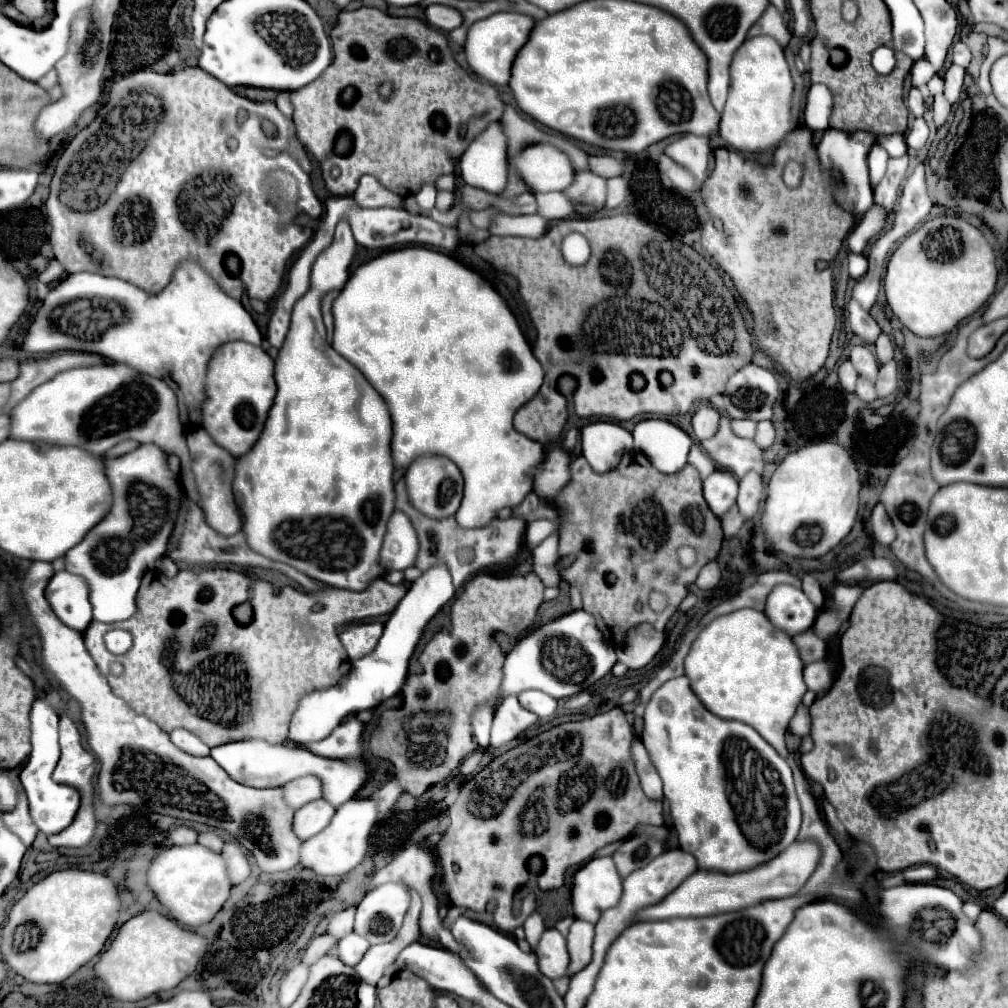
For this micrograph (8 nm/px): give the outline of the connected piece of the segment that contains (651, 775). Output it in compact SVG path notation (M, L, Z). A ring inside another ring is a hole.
M635 738L633 746L631 746L631 754L633 754L633 762L635 762L635 770L639 774L639 782L643 786L643 792L647 794L647 798L651 800L661 800L663 792L661 792L661 778L657 774L657 770L653 768L643 744L639 738Z

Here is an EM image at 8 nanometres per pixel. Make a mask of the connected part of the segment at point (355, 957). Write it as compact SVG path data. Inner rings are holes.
M351 932L351 934L347 934L345 938L339 940L339 944L337 944L337 956L339 956L339 960L343 964L355 966L363 958L367 948L369 948L369 942L365 938L361 938L359 934Z

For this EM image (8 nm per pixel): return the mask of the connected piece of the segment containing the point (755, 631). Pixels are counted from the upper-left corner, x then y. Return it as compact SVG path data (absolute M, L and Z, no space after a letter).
M751 608L735 610L731 614L715 618L699 632L689 654L685 656L685 676L691 680L691 690L703 702L703 706L707 706L707 710L715 712L719 718L739 720L755 728L777 750L781 758L789 756L783 738L787 732L787 722L791 720L797 704L807 692L801 670L803 670L803 662L791 638L785 632L773 628L773 624L767 620L763 612Z

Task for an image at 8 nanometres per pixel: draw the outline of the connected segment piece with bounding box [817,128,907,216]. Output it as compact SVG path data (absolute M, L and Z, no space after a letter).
M825 130L821 142L817 144L817 158L823 170L829 172L833 184L831 184L831 192L833 192L833 200L847 212L851 212L853 216L863 216L871 206L873 206L873 190L869 184L869 168L867 168L867 154L871 150L873 144L883 146L889 156L903 156L907 152L907 144L905 138L901 134L891 134L891 136L875 136L875 134L867 134L857 130L855 134L847 134L843 130Z

